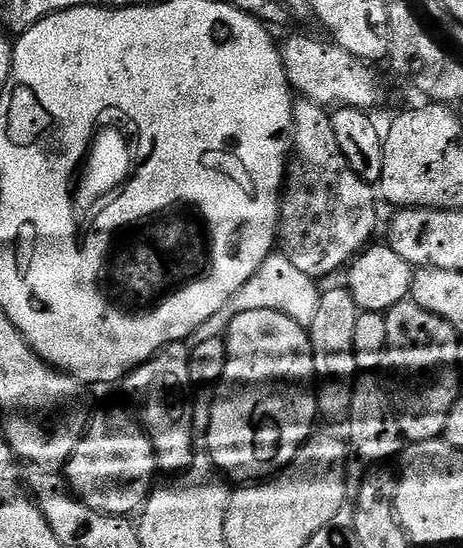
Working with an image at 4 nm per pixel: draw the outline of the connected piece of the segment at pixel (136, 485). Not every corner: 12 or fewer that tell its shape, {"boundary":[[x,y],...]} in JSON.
{"boundary":[[126,411],[89,420],[64,474],[83,503],[134,514],[159,470]]}

